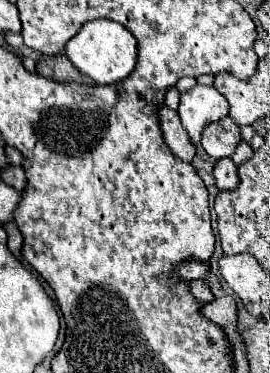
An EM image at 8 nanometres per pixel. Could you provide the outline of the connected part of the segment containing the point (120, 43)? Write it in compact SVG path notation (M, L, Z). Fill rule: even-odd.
M91 20L83 24L81 30L67 42L65 54L83 74L93 78L95 84L113 84L127 78L127 74L135 68L137 42L125 26L113 20Z

